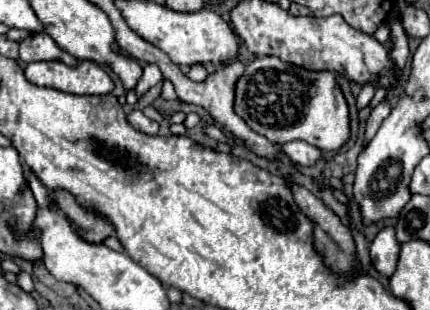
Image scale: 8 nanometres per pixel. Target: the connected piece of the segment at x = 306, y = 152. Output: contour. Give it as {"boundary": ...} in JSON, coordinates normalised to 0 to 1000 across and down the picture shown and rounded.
{"boundary":[[[670,458],[656,484],[688,535],[730,535],[749,510],[749,490],[712,458]]]}

